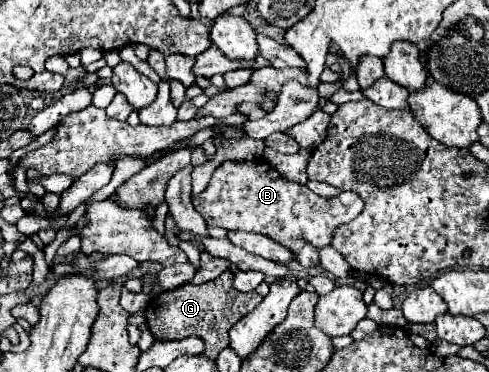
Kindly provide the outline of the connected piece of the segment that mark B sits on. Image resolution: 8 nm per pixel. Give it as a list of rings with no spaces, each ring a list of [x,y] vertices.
[[[264,158],[244,160],[244,162],[224,162],[220,164],[210,184],[200,196],[192,196],[192,204],[202,214],[208,226],[220,226],[224,230],[246,230],[270,236],[278,244],[294,252],[294,260],[304,268],[320,264],[318,252],[328,246],[332,232],[358,216],[364,202],[354,192],[340,192],[336,198],[322,198],[314,194],[308,186],[290,182],[282,178]]]

